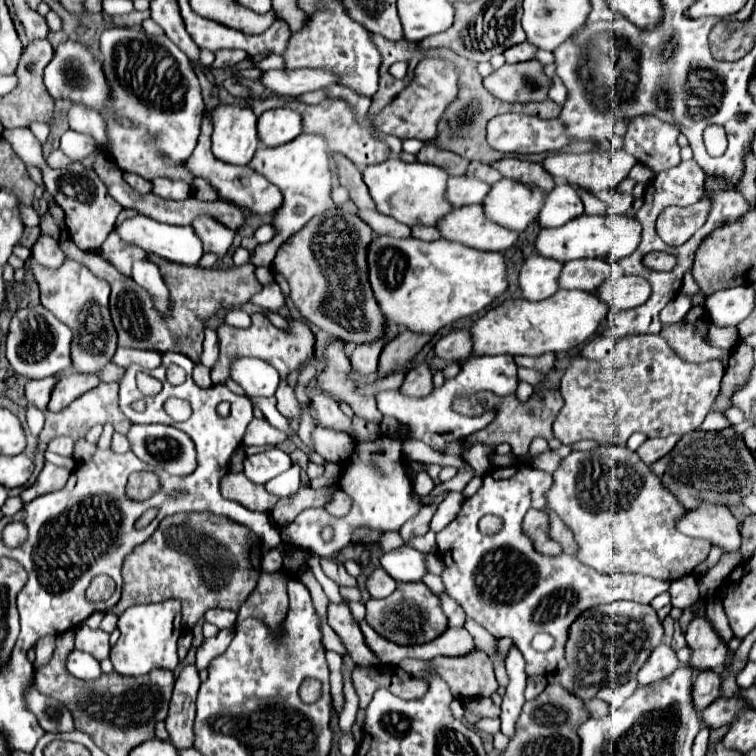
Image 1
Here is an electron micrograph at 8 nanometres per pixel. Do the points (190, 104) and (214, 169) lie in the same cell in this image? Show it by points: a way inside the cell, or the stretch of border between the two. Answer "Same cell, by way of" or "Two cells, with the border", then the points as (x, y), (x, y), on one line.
Two cells, with the border (196, 178), (186, 171), (185, 164), (198, 145), (205, 108)

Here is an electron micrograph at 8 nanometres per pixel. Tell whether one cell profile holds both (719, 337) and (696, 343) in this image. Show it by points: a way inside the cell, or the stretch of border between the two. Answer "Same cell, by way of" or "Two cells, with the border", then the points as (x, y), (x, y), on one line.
Two cells, with the border (711, 323), (708, 326), (707, 334), (705, 335), (706, 340), (710, 343), (710, 346), (731, 351)

